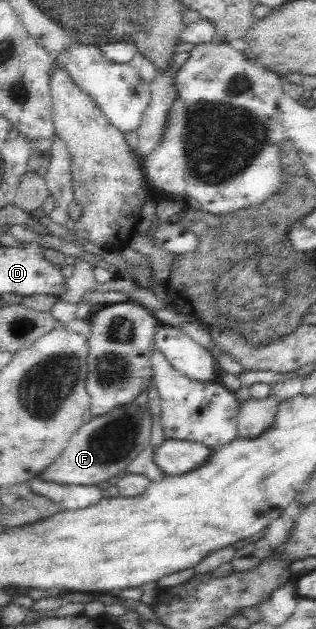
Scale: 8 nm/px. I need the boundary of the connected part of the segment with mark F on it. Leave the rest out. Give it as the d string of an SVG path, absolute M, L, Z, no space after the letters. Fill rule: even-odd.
M135 400L124 404L119 404L109 410L106 414L93 416L89 422L82 423L71 439L66 443L64 450L60 456L49 464L40 474L43 480L49 482L58 482L66 485L98 485L98 482L108 481L109 478L119 476L122 471L126 471L128 464L132 462L140 454L140 452L148 448L150 440L152 440L152 413L147 409L141 409L140 404Z

